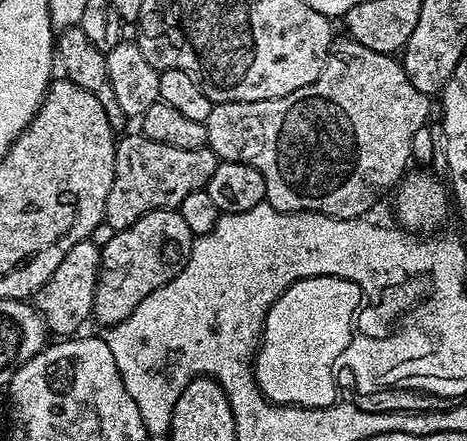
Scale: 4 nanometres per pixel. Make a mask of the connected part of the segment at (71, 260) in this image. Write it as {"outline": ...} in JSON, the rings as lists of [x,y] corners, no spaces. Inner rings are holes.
{"outline":[[[92,241],[72,244],[72,249],[60,260],[60,268],[48,276],[48,280],[32,296],[32,305],[44,320],[47,331],[54,336],[74,336],[94,312],[94,293],[98,283],[98,269],[102,263],[102,251]]]}

